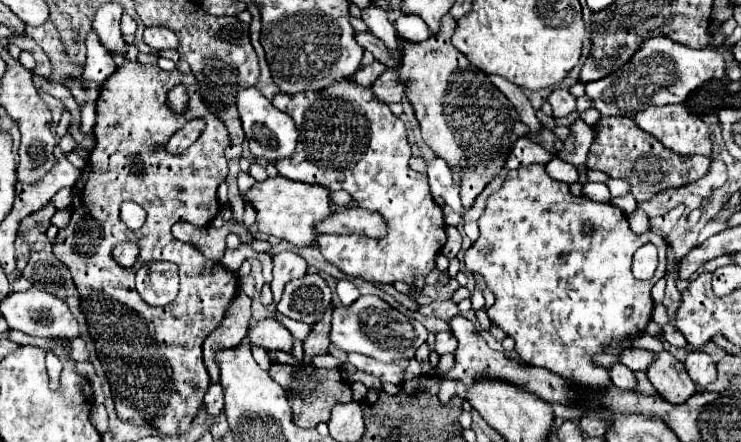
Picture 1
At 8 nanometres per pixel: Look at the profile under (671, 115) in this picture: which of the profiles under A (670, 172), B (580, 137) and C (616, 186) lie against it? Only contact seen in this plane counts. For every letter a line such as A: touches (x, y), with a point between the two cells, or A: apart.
A: touches (656, 138)
B: apart
C: apart

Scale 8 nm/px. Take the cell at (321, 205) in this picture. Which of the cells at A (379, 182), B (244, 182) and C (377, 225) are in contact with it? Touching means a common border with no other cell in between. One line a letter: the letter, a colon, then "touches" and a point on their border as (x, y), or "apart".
A: touches (305, 182)
B: touches (250, 189)
C: touches (325, 220)

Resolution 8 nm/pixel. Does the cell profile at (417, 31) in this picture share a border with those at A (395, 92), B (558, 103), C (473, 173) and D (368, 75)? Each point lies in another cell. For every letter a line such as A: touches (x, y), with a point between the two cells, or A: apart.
A: apart
B: apart
C: touches (415, 41)
D: apart

